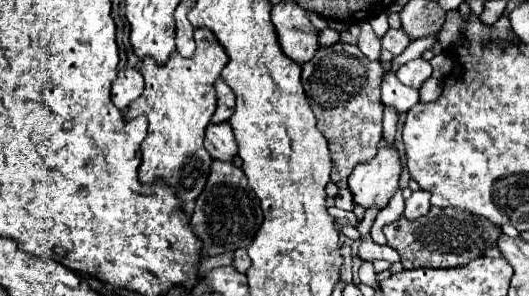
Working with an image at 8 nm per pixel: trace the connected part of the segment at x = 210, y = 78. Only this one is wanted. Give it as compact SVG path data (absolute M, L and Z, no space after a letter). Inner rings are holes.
M205 27L195 29L195 43L197 43L197 49L191 59L181 57L177 51L171 53L167 63L157 63L153 61L153 57L141 59L141 75L145 79L145 91L141 93L139 99L135 99L129 105L127 115L125 115L127 119L133 119L133 115L147 115L147 121L149 121L147 137L141 143L141 153L143 153L143 163L139 167L141 183L153 183L155 179L165 179L173 189L177 189L177 197L183 203L193 201L203 191L209 177L209 167L213 159L205 151L203 139L205 139L205 129L211 123L211 115L215 113L215 107L217 107L217 93L213 85L221 69L229 61L223 45L217 41L217 37L209 29Z

